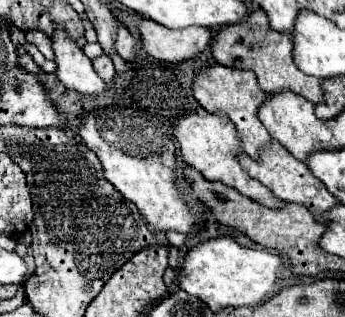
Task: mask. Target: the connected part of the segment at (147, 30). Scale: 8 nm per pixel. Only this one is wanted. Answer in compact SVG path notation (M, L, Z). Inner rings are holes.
M144 19L138 25L142 35L142 47L148 55L168 63L182 63L200 55L212 41L212 33L206 27L168 29L156 21Z

